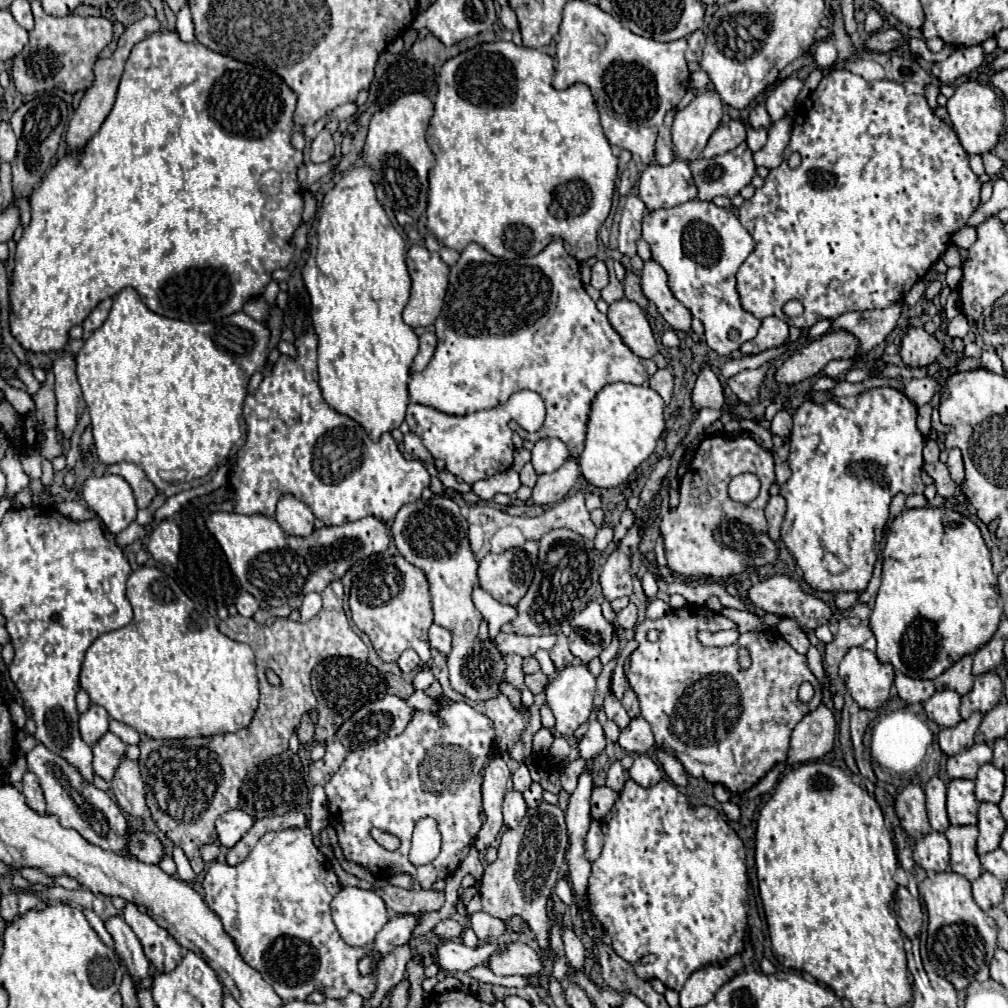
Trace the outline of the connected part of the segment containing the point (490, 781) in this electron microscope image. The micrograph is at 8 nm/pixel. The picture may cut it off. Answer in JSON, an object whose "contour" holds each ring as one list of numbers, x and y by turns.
{"contour":[[494,756,484,770,482,802,484,802,486,820,474,842,478,852,484,852,496,840,496,834,502,828,502,800,506,794,508,778,510,778,510,770,506,762,502,760,502,756]]}

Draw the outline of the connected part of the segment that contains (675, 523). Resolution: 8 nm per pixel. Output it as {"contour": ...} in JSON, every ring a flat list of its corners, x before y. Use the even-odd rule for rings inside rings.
{"contour":[[746,434,704,436,690,458,686,474,680,478,680,502,662,522,660,532,666,544,668,566,682,576,726,578,744,572,750,566,766,566,778,556,778,544,768,536,764,508,768,488,774,482,772,452,762,448],[752,472,760,478,760,494,752,502,734,502,728,496,728,484,734,476]]}

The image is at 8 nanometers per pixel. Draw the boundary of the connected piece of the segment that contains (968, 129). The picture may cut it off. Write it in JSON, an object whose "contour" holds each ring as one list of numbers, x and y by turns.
{"contour":[[974,80,964,82,954,90,954,96,948,98,946,108,948,108,950,122,958,134,958,140,970,156,986,154,998,144,1004,128,1004,104,1002,104,1002,98,990,86,984,86]]}

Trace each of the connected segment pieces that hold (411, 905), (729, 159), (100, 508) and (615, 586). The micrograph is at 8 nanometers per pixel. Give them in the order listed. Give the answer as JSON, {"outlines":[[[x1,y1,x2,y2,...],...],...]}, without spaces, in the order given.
{"outlines":[[[386,886,376,890,386,906,396,914,424,914,444,906,444,890,404,890,398,886]],[[742,142,738,148,722,156,690,162,690,170,698,186,698,200,712,200,716,196,738,196,754,178,756,164,752,160,752,150,746,142]],[[90,476,84,482,82,498,112,534,122,532,136,518,136,500,132,496,130,484,122,476]],[[634,524,628,534,622,538,622,546,612,552,602,566,600,572,600,586,604,598,610,602,614,598,630,596,632,594,632,578,630,578,630,554,638,550,638,524]]]}

